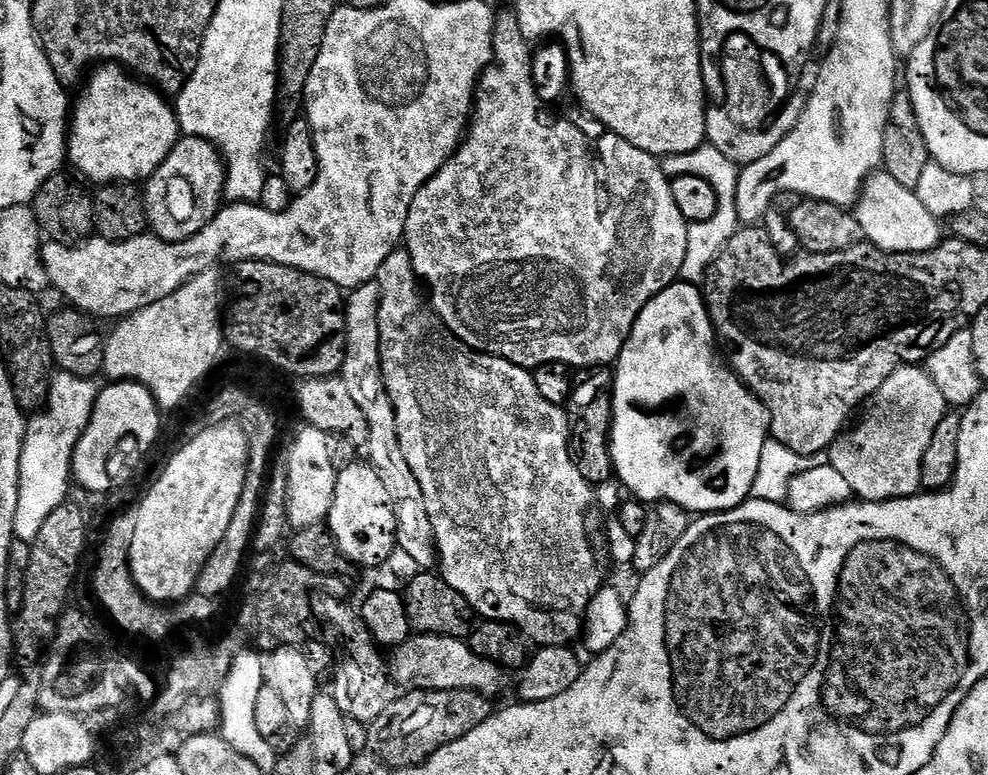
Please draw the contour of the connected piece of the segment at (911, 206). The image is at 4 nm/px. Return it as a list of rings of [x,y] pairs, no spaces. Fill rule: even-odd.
[[[888,172],[872,173],[861,189],[854,206],[854,215],[862,226],[865,239],[883,252],[925,252],[942,239],[941,223],[923,206],[913,189],[902,186]]]

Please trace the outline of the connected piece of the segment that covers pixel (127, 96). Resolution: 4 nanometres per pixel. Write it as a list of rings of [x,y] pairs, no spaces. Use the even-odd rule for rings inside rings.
[[[115,62],[101,63],[87,77],[83,88],[84,96],[77,100],[75,97],[70,112],[70,131],[66,137],[70,164],[72,160],[81,177],[100,180],[101,185],[140,182],[151,176],[181,139],[175,107],[169,101],[167,104],[164,101],[167,99],[151,83],[141,82]]]

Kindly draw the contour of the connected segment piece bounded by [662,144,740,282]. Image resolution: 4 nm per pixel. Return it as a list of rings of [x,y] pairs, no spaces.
[[[703,144],[686,154],[665,156],[662,160],[662,167],[669,178],[694,175],[706,180],[716,192],[717,210],[714,216],[706,221],[689,223],[688,225],[686,256],[683,258],[679,275],[686,282],[703,281],[712,261],[716,259],[721,249],[728,244],[728,240],[738,231],[740,226],[740,217],[737,214],[739,167],[711,144]]]

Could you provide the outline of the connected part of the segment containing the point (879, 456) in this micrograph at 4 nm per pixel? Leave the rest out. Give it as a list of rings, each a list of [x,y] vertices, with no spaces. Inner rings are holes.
[[[901,366],[867,401],[864,417],[827,448],[827,463],[850,482],[850,490],[861,501],[911,498],[921,491],[924,455],[938,422],[946,419],[944,410],[942,391],[927,371],[920,366]]]

